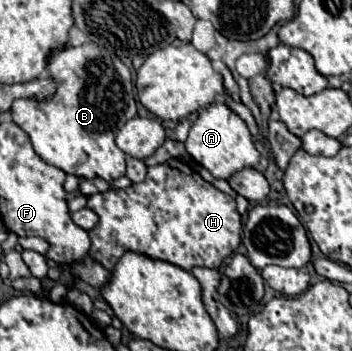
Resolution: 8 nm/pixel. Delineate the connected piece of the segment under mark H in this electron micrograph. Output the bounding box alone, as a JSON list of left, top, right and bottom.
[87,160,241,272]

